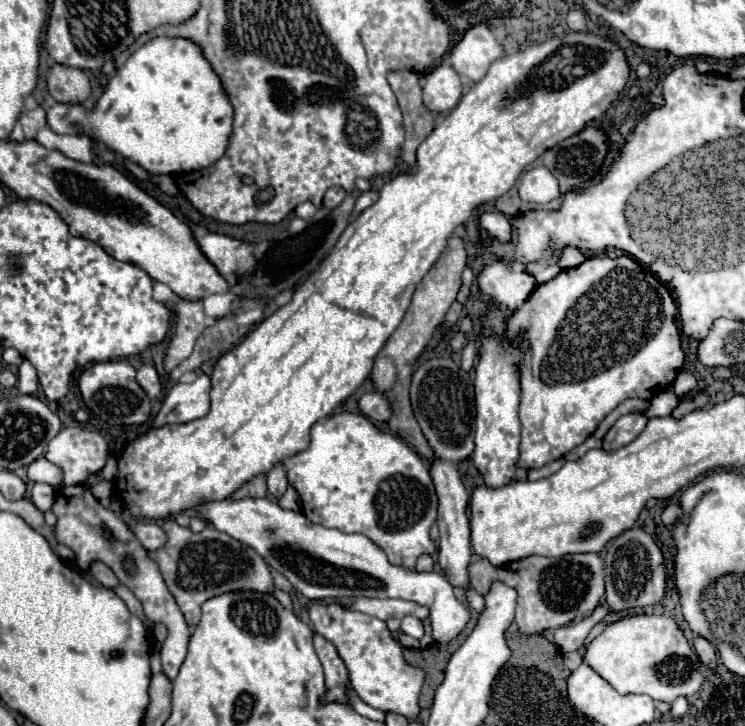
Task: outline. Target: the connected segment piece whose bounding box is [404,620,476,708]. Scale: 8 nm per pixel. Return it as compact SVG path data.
M470 620L468 628L456 640L452 640L448 646L442 644L442 648L440 648L440 644L432 644L426 650L410 650L410 648L404 648L406 662L412 664L412 666L420 666L426 672L426 684L424 684L422 696L420 696L420 706L422 708L430 708L432 706L434 692L436 692L436 688L444 680L444 670L446 670L446 664L448 664L450 654L462 644L462 640L470 634L470 630L474 628L474 624L476 624L476 620Z

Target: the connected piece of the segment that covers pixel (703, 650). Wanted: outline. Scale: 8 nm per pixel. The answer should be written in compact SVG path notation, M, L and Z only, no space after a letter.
M696 638L696 642L694 642L694 650L696 650L696 654L698 654L698 658L700 658L700 662L704 664L704 666L708 666L708 668L716 668L716 648L708 642L708 640L704 640L704 638Z

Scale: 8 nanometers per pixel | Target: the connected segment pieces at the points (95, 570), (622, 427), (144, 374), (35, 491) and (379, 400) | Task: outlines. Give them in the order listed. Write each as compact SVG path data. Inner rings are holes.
M94 562L94 564L90 566L90 572L92 572L92 576L94 576L96 580L100 580L106 588L118 586L118 580L116 580L114 572L112 572L104 562Z
M628 414L622 416L604 436L604 450L618 450L626 444L630 444L642 430L646 428L644 414Z
M142 364L138 370L136 370L136 382L148 392L150 398L156 398L162 390L160 386L160 378L156 374L156 368L152 364Z
M34 484L34 488L32 488L32 502L42 512L46 512L46 510L52 508L56 494L58 494L58 486L52 486L52 484Z
M374 392L374 394L364 394L358 402L360 410L372 418L372 420L378 420L378 422L388 422L390 416L392 416L392 406L388 402L388 398L380 392Z

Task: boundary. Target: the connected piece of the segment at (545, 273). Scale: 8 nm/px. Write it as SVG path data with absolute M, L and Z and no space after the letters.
M554 254L544 256L544 260L538 260L536 264L528 266L528 268L530 268L530 274L536 278L538 284L548 282L548 280L556 278L556 276L562 272L562 268L558 266L558 258L556 258Z

